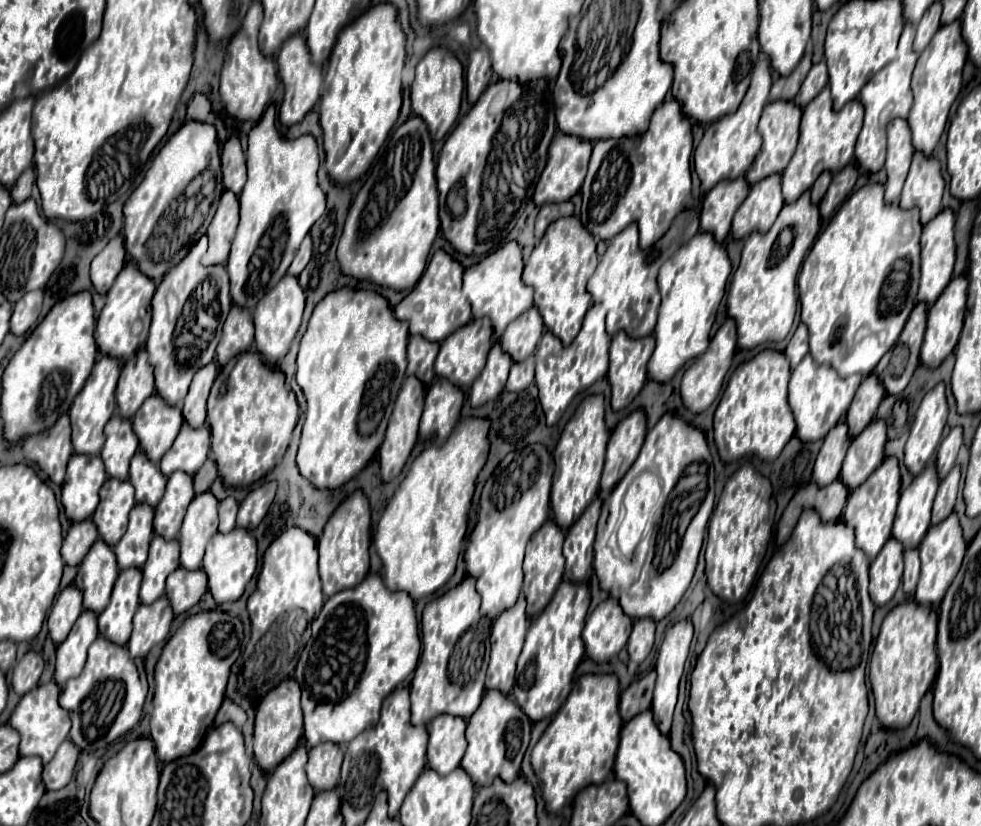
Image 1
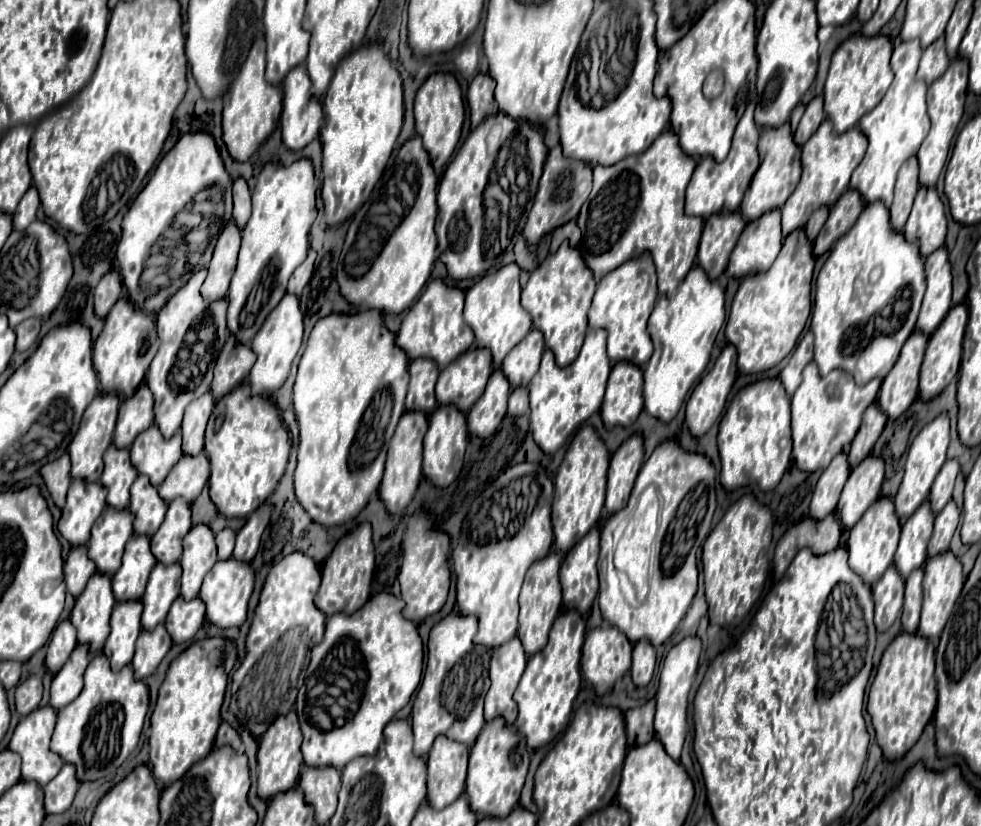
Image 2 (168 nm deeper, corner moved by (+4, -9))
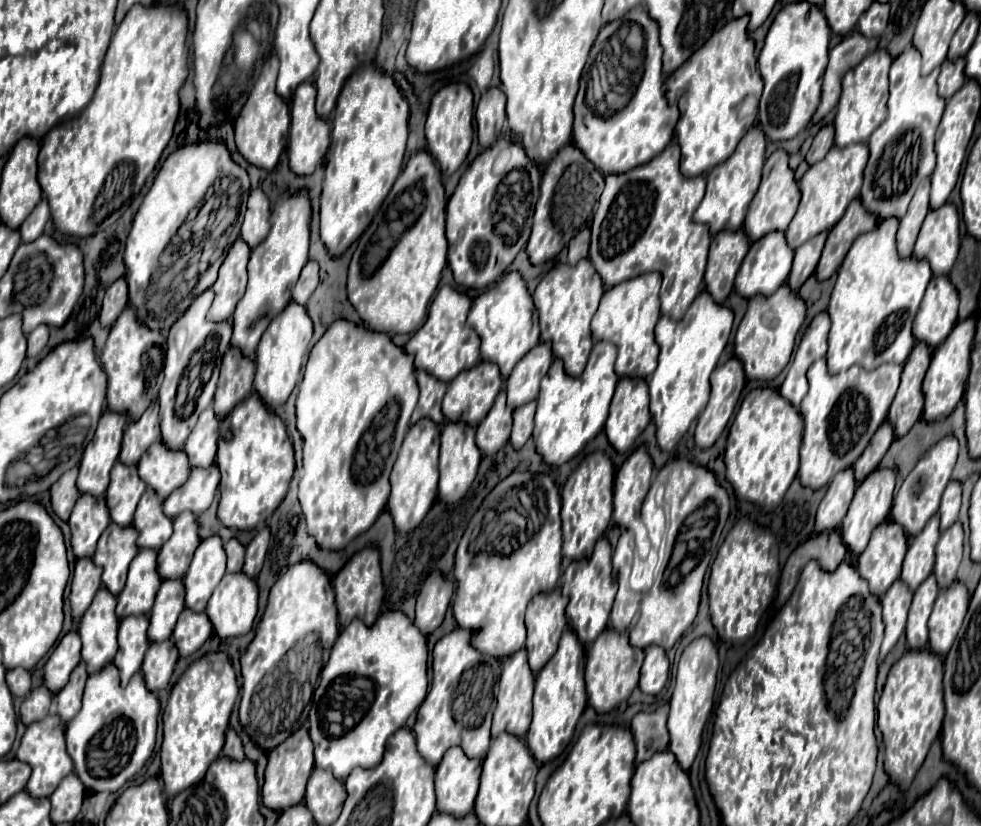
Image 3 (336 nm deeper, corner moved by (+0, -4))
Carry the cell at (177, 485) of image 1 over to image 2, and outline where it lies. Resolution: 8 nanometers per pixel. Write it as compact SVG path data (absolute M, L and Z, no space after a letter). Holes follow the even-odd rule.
M183 499L169 503L167 515L159 531L151 537L151 551L163 565L173 565L181 559L183 537L191 531L191 509Z

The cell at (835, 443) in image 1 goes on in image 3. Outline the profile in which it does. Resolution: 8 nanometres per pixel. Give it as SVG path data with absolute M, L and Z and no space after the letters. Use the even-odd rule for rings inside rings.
M851 468L835 474L835 478L829 482L829 488L827 488L819 508L817 508L815 532L837 530L841 526L841 520L847 514L847 508L853 500L855 486L857 486L857 482L853 478Z

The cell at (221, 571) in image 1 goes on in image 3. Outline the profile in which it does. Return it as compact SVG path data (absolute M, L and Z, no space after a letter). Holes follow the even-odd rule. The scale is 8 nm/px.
M227 572L213 590L205 612L221 638L247 634L257 614L257 582L243 572Z

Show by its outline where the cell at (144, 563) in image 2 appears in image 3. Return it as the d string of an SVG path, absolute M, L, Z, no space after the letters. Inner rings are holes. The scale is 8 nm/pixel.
M139 550L131 560L125 588L117 596L117 616L125 618L129 614L149 614L159 584L157 552Z

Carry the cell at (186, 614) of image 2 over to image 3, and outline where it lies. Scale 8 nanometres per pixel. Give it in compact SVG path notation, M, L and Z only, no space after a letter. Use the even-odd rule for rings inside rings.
M185 608L179 614L179 622L173 630L173 640L181 656L189 656L201 648L201 644L211 636L211 620L207 614L195 614L191 608Z

